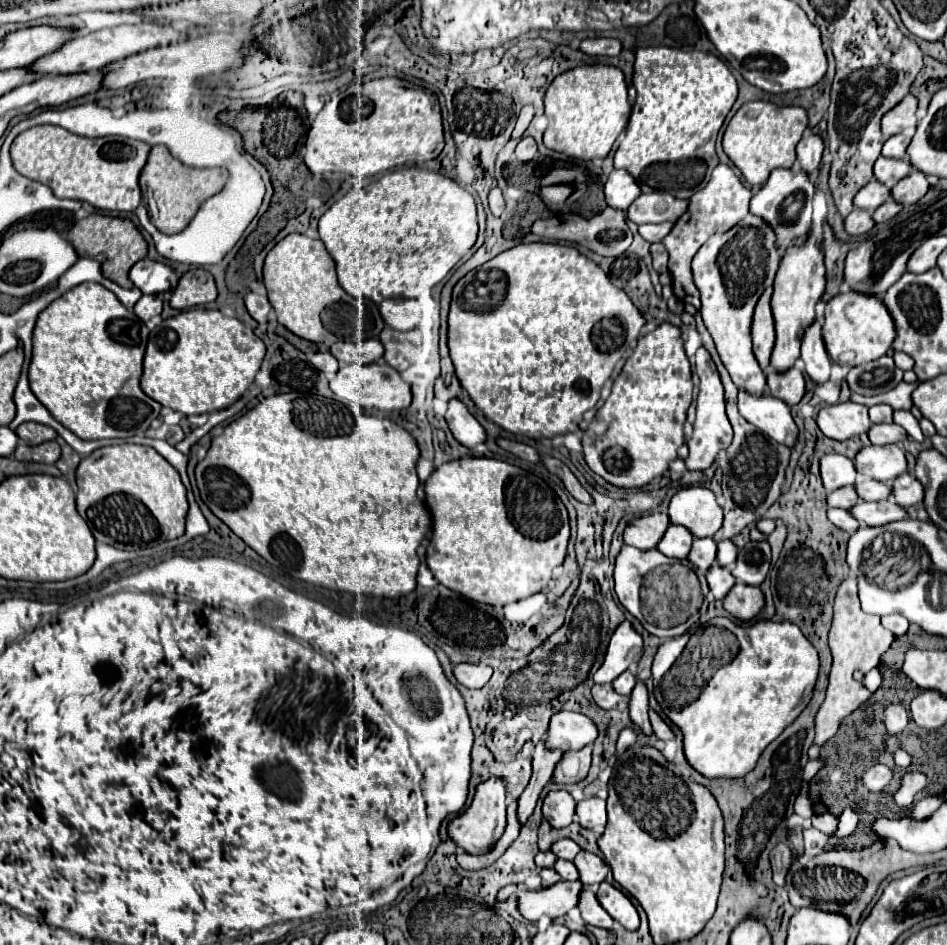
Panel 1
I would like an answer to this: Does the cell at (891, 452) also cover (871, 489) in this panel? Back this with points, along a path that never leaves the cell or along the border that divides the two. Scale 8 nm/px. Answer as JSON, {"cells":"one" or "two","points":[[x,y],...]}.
{"cells":"two","points":[[858,473],[864,474],[864,477],[874,478],[879,482],[892,483]]}

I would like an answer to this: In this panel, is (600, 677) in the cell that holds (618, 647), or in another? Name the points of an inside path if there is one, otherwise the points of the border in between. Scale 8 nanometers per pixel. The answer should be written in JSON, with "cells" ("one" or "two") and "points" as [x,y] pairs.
{"cells":"one","points":[[611,662]]}

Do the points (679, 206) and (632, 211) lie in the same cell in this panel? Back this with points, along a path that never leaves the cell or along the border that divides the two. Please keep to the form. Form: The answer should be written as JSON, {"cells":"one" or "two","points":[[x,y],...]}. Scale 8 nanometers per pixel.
{"cells":"one","points":[[655,217]]}

